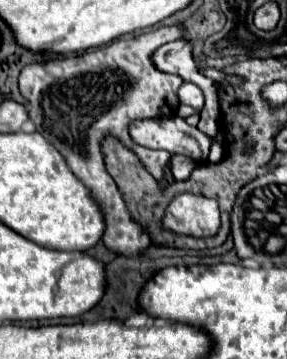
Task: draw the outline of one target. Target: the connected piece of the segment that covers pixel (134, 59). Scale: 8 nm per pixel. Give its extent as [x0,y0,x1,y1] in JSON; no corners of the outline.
[19,25,186,258]

